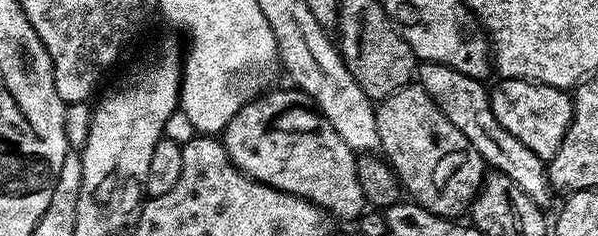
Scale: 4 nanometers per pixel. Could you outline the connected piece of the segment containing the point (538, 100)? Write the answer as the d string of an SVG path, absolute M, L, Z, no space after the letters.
M502 78L498 82L489 93L494 117L506 132L512 133L526 148L537 153L539 159L550 161L572 121L574 98L564 88L529 82L528 79Z

